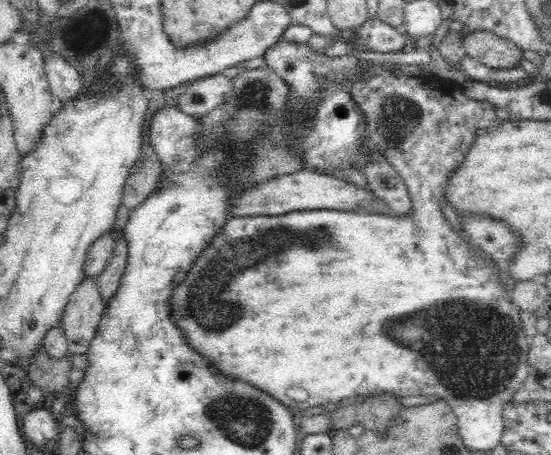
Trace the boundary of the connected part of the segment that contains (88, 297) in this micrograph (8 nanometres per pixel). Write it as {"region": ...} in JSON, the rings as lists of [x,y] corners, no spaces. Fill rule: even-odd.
{"region":[[[85,280],[71,294],[61,318],[61,328],[70,354],[87,354],[104,314],[105,306],[95,280]]]}

